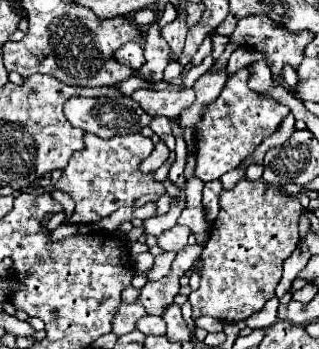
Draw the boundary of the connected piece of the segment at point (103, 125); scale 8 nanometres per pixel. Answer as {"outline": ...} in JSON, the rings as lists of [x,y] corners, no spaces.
{"outline":[[[71,97],[63,113],[73,127],[83,129],[85,133],[93,133],[97,137],[115,137],[121,133],[139,133],[141,127],[149,125],[153,119],[135,103],[131,97]]]}

